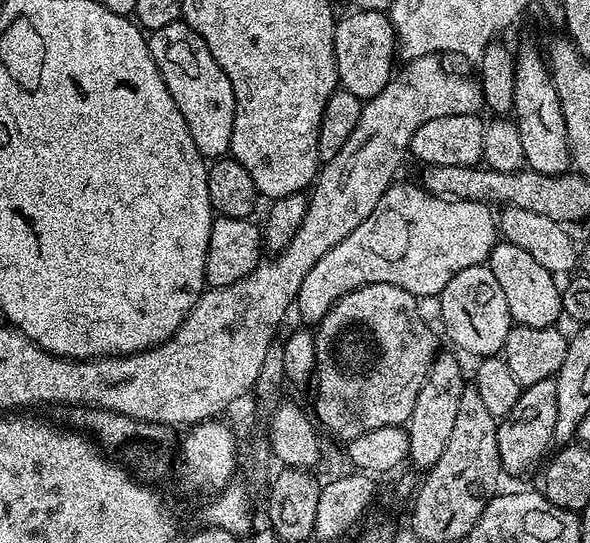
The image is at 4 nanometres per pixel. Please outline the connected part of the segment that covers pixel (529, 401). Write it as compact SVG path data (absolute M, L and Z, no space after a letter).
M556 378L535 381L535 385L521 389L519 401L515 401L511 413L507 413L497 424L499 461L501 470L506 476L521 475L532 463L540 464L546 458L545 453L553 443L555 417L559 417Z

